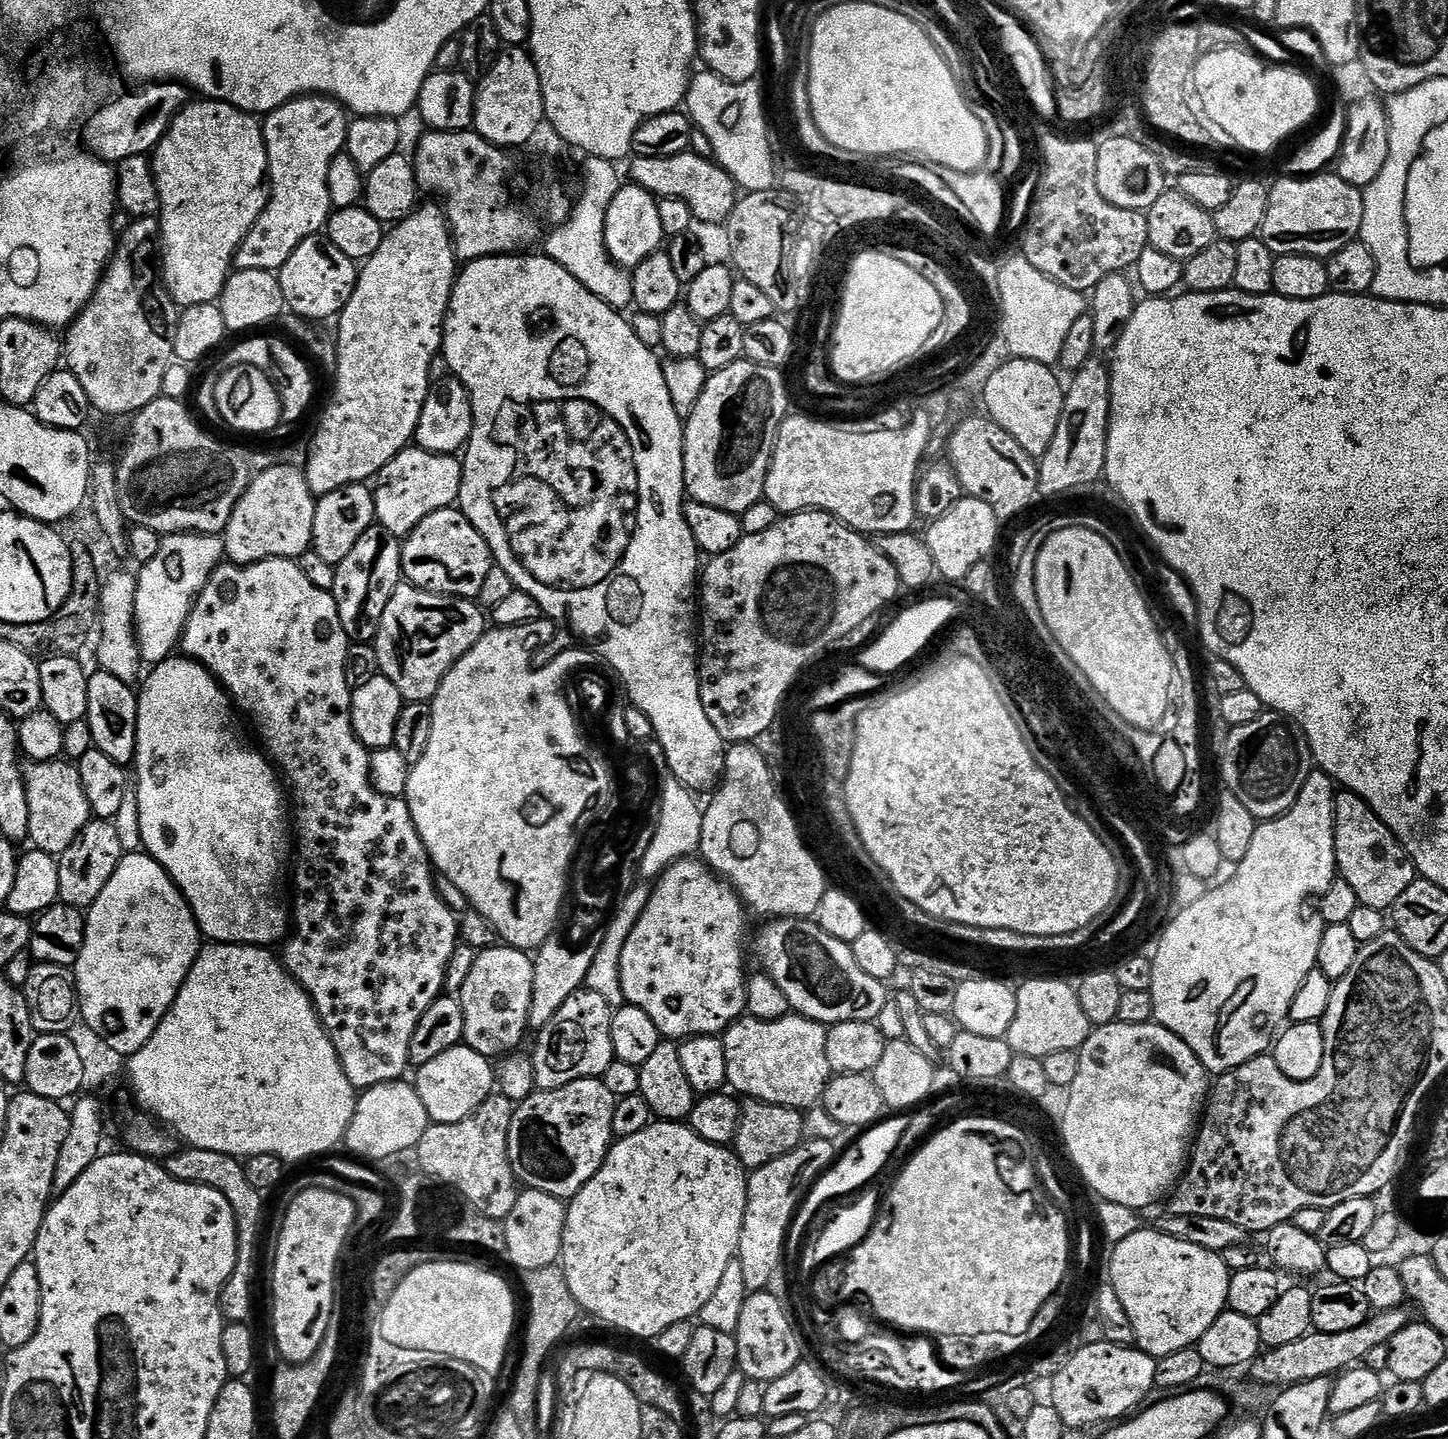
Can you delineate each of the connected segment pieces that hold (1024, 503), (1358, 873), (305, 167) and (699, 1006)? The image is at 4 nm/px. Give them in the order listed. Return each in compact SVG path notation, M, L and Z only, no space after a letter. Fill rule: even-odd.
M972 414L968 416L954 430L953 436L949 438L946 460L951 464L953 471L956 472L957 480L963 491L967 495L989 504L1001 521L1008 522L1011 516L1026 511L1031 506L1032 499L1037 499L1040 486L1040 470L1034 457L1026 454L1026 450L1022 450L1022 446L1018 446L1018 442L1014 442L1014 438L1010 438L1010 434L1006 434L1006 430L1002 430L1002 426L998 426L988 419L987 415L979 415Z
M1347 790L1336 793L1336 871L1339 879L1350 882L1362 904L1381 910L1391 909L1406 886L1418 879L1412 859L1396 835L1362 797Z
M319 94L297 96L263 117L262 127L268 155L266 203L258 222L254 222L254 226L238 246L234 261L237 269L279 273L286 258L294 254L302 241L325 231L328 218L334 211L330 202L330 190L326 186L326 174L329 173L330 162L334 162L334 158L344 152L349 123L349 113L339 100Z
M689 858L671 864L651 885L646 910L622 946L620 985L625 1001L646 1010L661 1037L683 1042L689 1036L720 1036L745 1015L746 971L744 935L748 920L744 901L727 880L720 879L703 859Z

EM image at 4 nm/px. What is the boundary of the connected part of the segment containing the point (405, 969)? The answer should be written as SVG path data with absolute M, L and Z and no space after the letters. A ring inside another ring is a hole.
M274 558L253 564L224 562L219 568L214 569L212 577L200 592L196 605L192 607L192 613L184 627L184 635L180 637L179 647L187 659L197 660L201 666L207 668L220 681L220 685L228 693L233 705L239 711L241 708L256 723L256 732L260 735L261 742L264 743L262 745L263 751L270 757L273 765L286 777L291 803L292 800L296 803L296 816L294 812L296 897L290 900L292 929L283 945L285 948L282 963L284 969L304 988L304 993L312 999L314 1010L318 1014L322 1026L328 1031L328 1037L338 1054L346 1078L350 1078L350 1082L358 1090L363 1090L385 1084L391 1080L399 1080L405 1075L404 1071L409 1071L410 1038L414 1036L414 1030L418 1026L422 1014L426 1014L426 1010L430 1010L430 1006L445 991L448 966L458 943L458 916L457 913L448 909L446 902L442 902L442 898L438 894L432 862L429 860L426 846L414 826L414 818L410 818L408 801L394 796L383 796L378 794L378 790L372 788L370 752L354 734L354 726L350 718L352 689L346 682L346 670L344 669L349 643L346 630L342 630L342 618L338 618L338 606L332 594L326 590L318 590L318 586L311 584L306 579L306 574L302 574L296 560Z

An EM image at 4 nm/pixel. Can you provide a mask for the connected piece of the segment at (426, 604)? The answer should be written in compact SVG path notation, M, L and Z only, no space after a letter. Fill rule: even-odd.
M401 582L394 590L390 602L386 602L386 614L382 614L382 622L376 631L374 647L378 654L380 675L390 678L390 682L398 686L398 694L407 703L427 704L435 696L444 675L483 638L485 631L486 616L479 603L463 600L460 596L427 592L410 583Z

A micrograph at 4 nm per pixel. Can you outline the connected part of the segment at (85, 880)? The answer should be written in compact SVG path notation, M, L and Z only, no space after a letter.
M95 818L89 820L82 834L78 834L78 838L74 838L74 842L70 842L68 849L58 857L59 903L69 904L81 910L91 908L98 894L102 894L106 882L110 882L114 870L118 870L118 862L125 854L122 838L113 821Z

